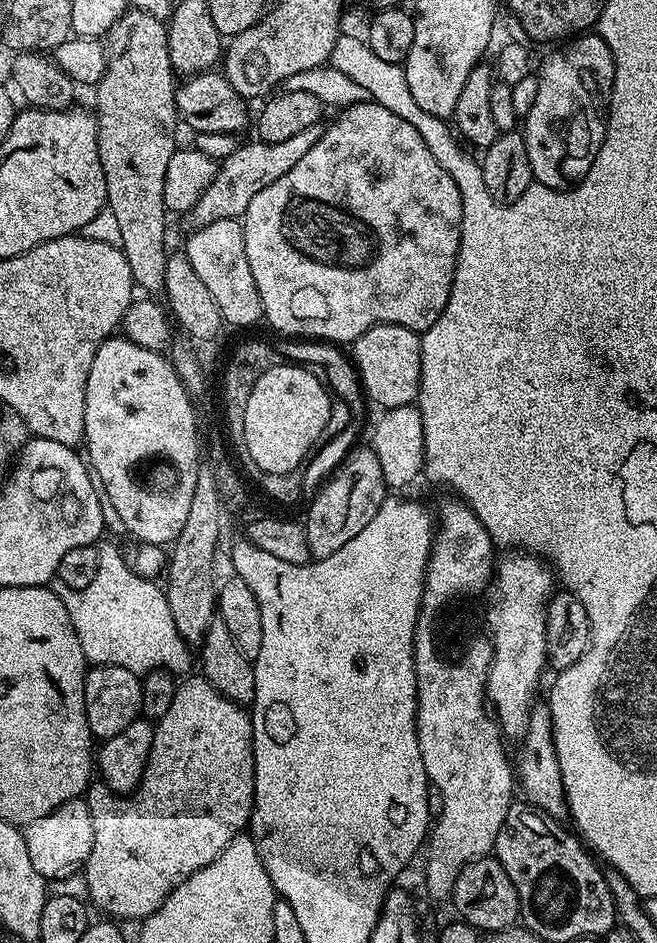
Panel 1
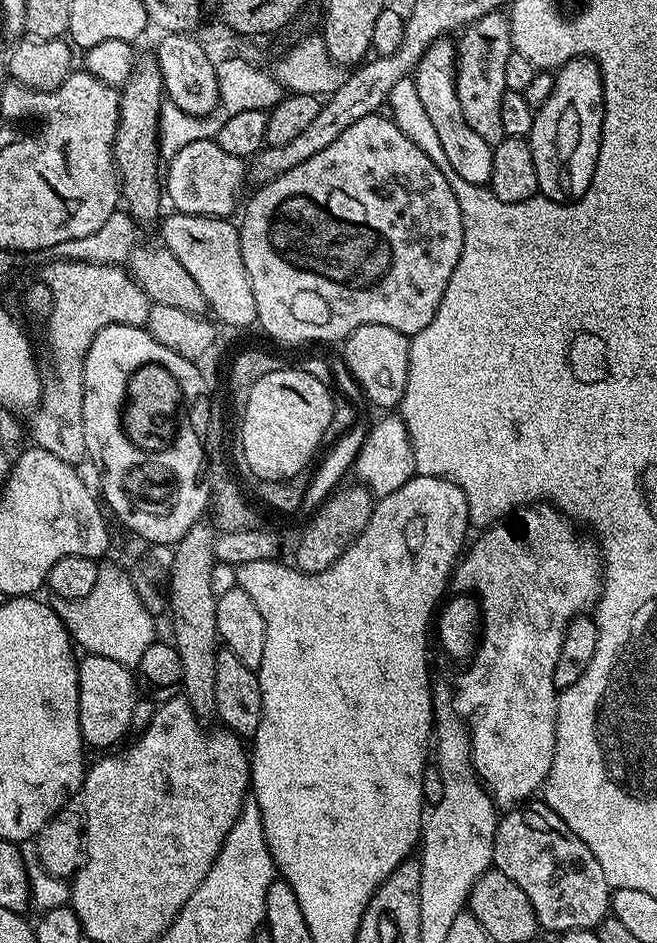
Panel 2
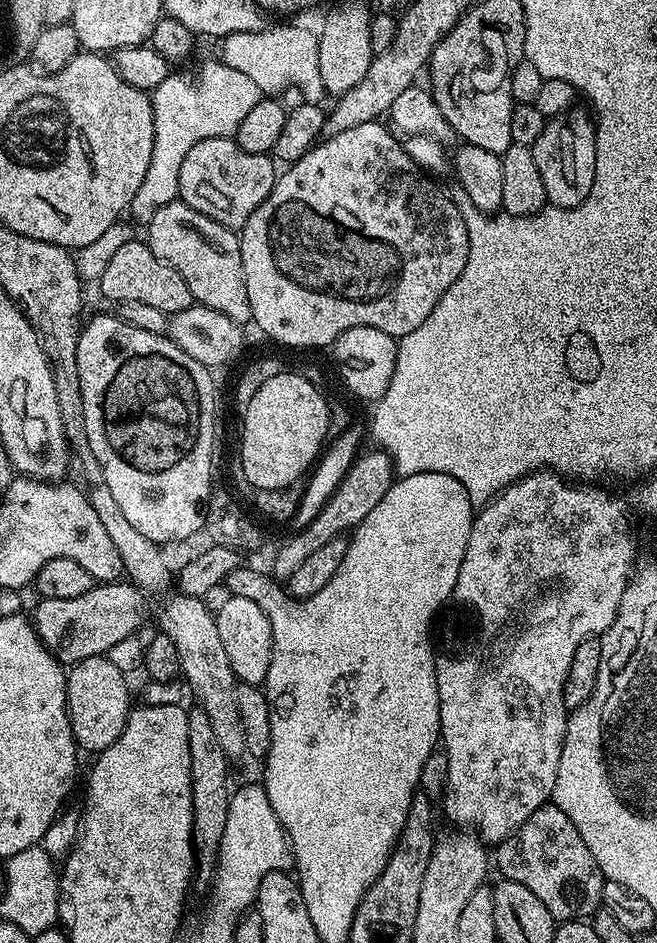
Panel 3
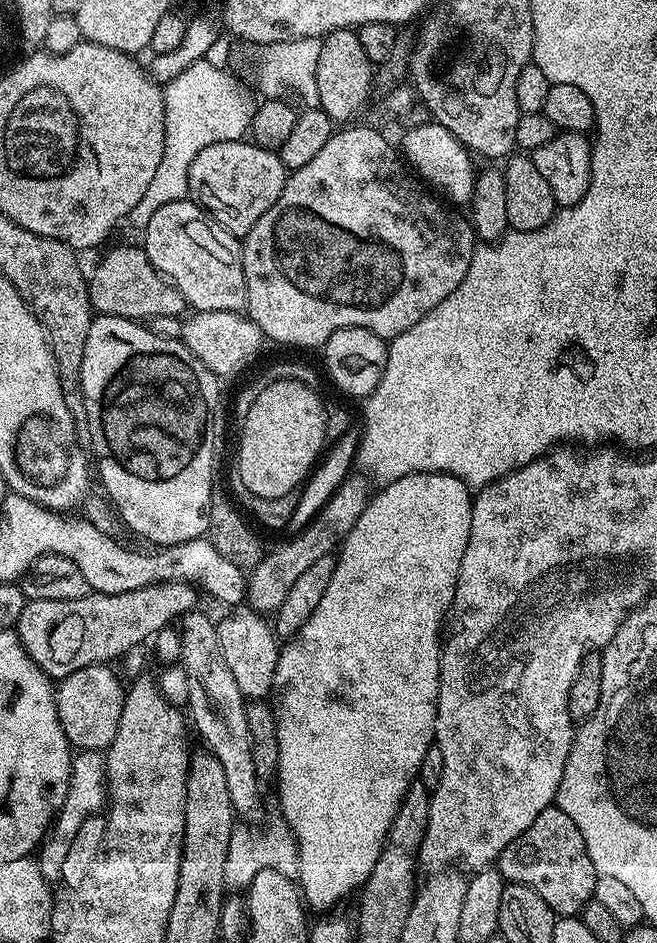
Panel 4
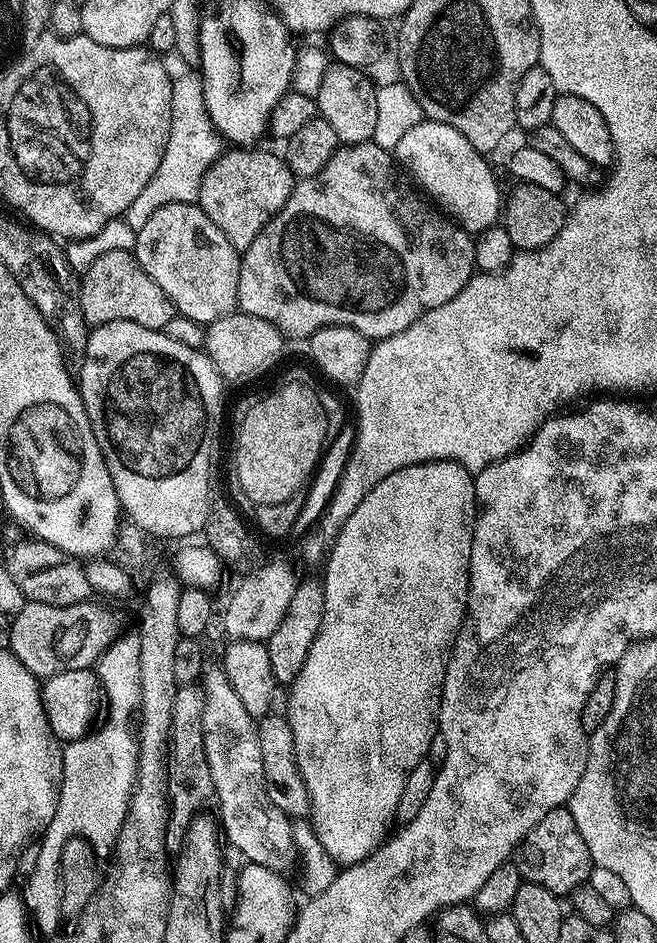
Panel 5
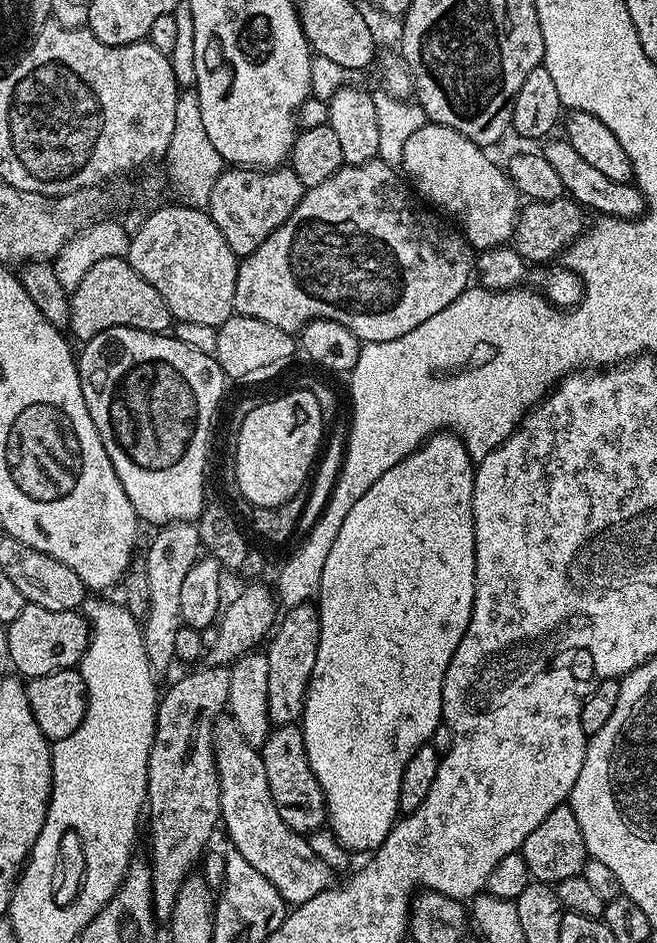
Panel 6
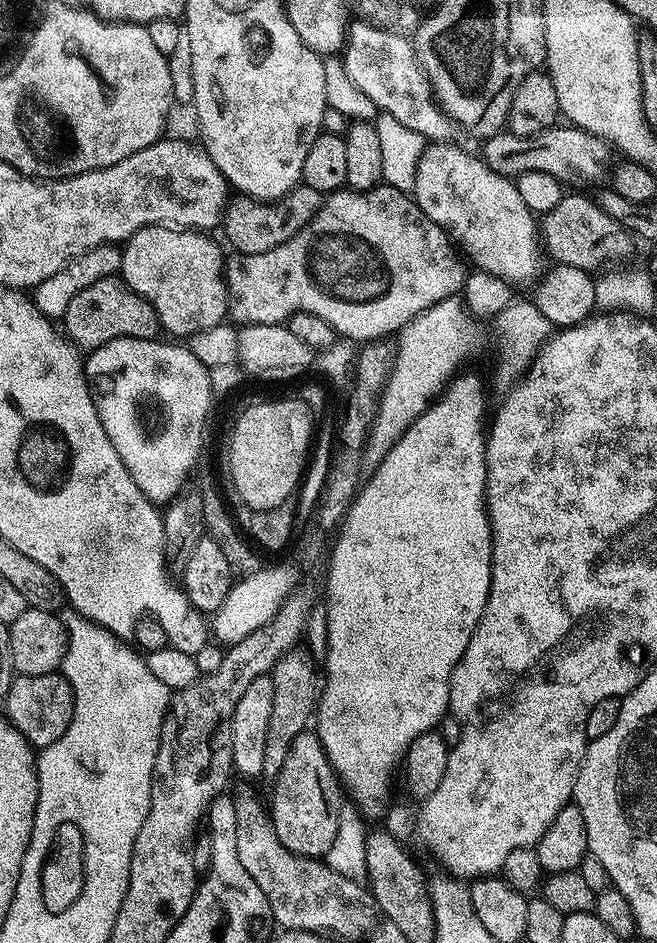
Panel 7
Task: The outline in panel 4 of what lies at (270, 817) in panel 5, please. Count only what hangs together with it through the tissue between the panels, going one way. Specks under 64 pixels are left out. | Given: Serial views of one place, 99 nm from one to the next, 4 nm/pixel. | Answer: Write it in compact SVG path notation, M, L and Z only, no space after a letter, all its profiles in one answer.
M193 610L182 622L182 654L180 660L190 677L190 698L187 715L196 723L196 732L204 739L203 747L222 764L226 773L226 790L230 790L233 813L248 816L260 804L262 781L254 770L254 750L250 726L246 726L248 704L226 666L222 655L222 642L218 642L218 630L199 610Z

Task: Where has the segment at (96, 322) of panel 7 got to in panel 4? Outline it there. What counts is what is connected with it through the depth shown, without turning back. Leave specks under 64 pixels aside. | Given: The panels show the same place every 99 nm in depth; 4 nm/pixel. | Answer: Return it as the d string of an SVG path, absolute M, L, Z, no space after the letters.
M124 244L121 248L112 248L96 264L96 269L87 277L88 293L93 309L102 316L121 316L127 320L150 322L159 316L183 317L186 312L184 295L177 290L171 280L160 275L160 272L150 262L143 247Z

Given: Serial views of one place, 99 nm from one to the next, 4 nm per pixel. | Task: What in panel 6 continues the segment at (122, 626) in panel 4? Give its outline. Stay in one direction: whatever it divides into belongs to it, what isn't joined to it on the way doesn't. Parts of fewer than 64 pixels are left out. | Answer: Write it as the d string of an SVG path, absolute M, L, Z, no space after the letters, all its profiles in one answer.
M25 603L22 614L18 614L18 618L7 625L6 631L11 667L17 668L21 672L19 675L24 678L48 676L63 668L75 669L88 649L90 639L90 625L79 611L46 610L30 603Z

